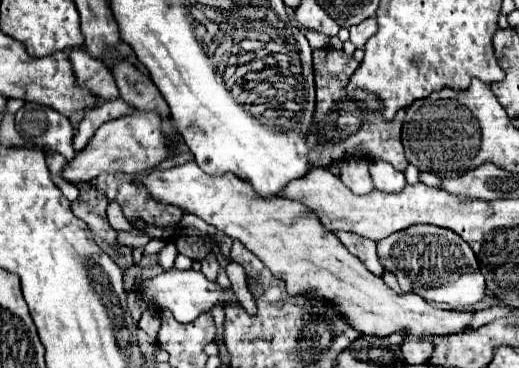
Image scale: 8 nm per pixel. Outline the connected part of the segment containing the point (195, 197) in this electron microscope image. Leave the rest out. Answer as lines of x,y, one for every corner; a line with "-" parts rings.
188,161
184,165
166,169
166,171
154,171
148,175
138,177
138,183
144,185
156,201
176,205
186,209
188,213
198,215
208,225
216,227
218,231
226,233
232,239
238,239
244,243
268,269
286,283
288,295
314,295
322,299
324,303
338,309
338,313
348,321
352,329
356,329
362,335
374,335
374,337
388,337
398,331
410,331
410,337
434,337
434,335
452,335
466,329
466,325
472,321
474,313
470,311
442,311
434,305
426,303
422,297
416,297
416,293
398,295
394,293
380,277
372,275
364,263
354,257
336,237
336,233
328,231
318,217
300,201
284,199
284,197
260,197
250,183
242,181
234,173
222,173
222,175
208,175
204,173
196,161

